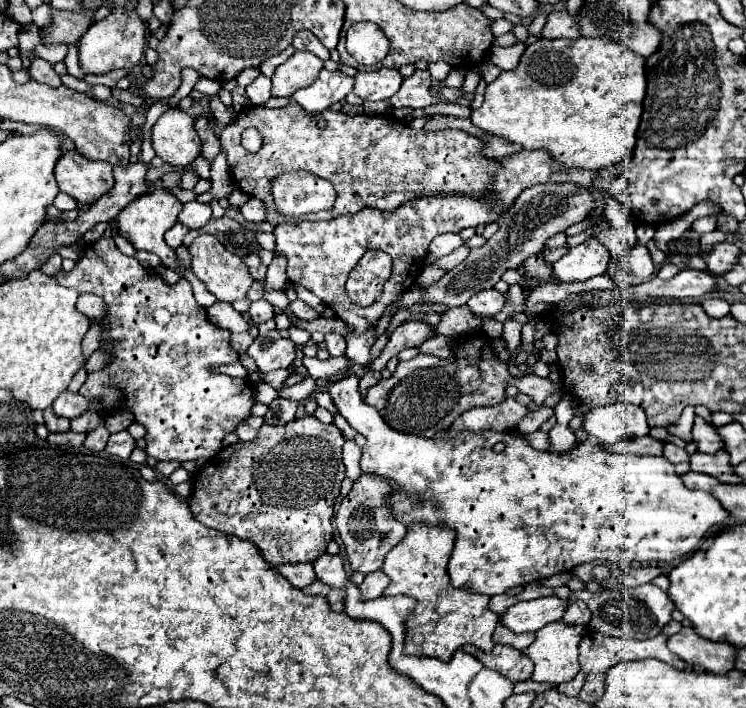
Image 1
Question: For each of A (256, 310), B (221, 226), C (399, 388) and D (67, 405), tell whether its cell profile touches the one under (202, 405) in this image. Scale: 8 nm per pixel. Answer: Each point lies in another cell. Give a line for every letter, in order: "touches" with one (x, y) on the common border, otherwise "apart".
A: apart
B: apart
C: apart
D: touches (85, 398)

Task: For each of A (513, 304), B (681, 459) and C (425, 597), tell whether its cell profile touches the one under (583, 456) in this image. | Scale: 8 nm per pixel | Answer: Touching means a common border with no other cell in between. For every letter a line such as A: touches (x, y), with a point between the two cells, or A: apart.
A: apart
B: touches (672, 463)
C: touches (449, 557)

